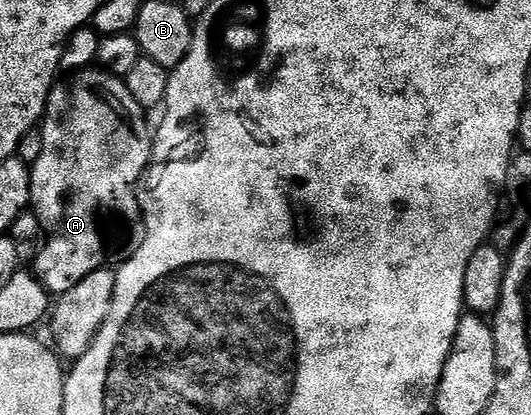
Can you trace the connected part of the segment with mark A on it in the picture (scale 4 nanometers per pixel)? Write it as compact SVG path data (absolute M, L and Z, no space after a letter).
M87 70L71 75L63 84L62 81L55 83L54 89L50 91L50 97L46 100L46 114L40 121L42 133L40 158L36 158L36 162L30 169L30 203L32 210L40 218L44 233L42 247L39 248L37 256L32 261L32 271L38 277L38 281L45 286L47 292L61 294L72 290L72 286L76 286L76 282L84 282L84 278L88 278L88 274L113 265L114 259L117 261L119 258L125 257L139 243L144 232L144 225L142 208L138 205L138 181L141 180L146 168L150 165L152 151L152 128L146 125L146 116L147 113L138 105L136 98L132 98L132 94L128 94L125 79L109 76L107 72L101 70Z

